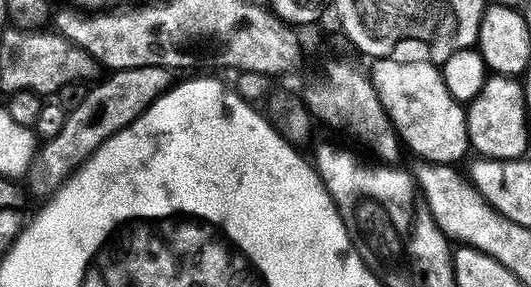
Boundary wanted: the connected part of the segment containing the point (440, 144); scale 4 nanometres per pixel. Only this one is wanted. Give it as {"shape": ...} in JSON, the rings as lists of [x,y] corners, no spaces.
{"shape":[[[378,58],[373,61],[374,64],[371,68],[368,68],[368,75],[371,82],[375,86],[376,94],[379,95],[380,102],[383,104],[384,110],[387,112],[388,118],[394,124],[394,128],[398,133],[398,139],[403,145],[408,149],[411,148],[412,151],[418,155],[418,158],[421,158],[423,161],[432,163],[432,164],[449,164],[451,166],[457,165],[457,160],[461,158],[465,152],[468,152],[470,148],[470,140],[466,136],[466,114],[463,108],[463,105],[457,100],[451,99],[448,94],[448,90],[444,86],[442,81],[442,74],[437,63],[431,63],[429,59],[421,58],[422,60],[394,60],[395,58]]]}

